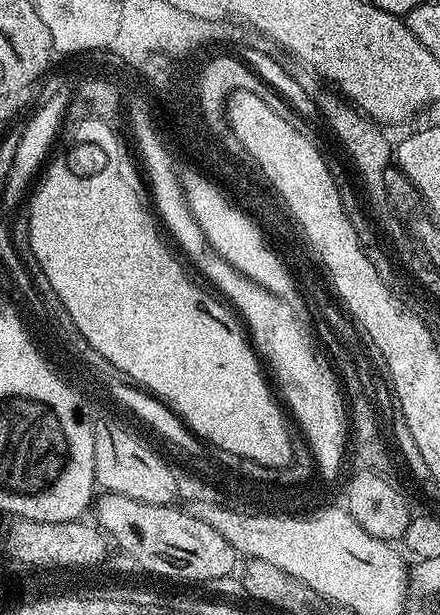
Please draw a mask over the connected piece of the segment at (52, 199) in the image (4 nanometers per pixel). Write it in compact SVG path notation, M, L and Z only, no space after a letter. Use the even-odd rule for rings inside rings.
M103 171L99 181L79 181L77 191L71 191L71 189L45 189L38 184L34 193L33 202L31 202L32 197L28 202L28 205L30 205L27 230L29 232L30 249L35 253L35 257L39 261L39 267L43 269L43 273L51 281L55 294L61 300L62 306L69 313L70 319L74 323L74 327L80 331L86 343L94 348L96 352L101 353L130 382L136 383L141 389L165 402L202 442L208 443L210 441L210 446L213 449L222 449L235 456L239 453L246 453L256 460L266 463L282 464L282 462L288 460L289 446L288 442L285 441L285 430L282 429L280 417L278 417L276 408L270 400L274 390L271 385L269 386L265 382L266 370L263 368L242 322L212 292L209 292L210 294L204 293L181 270L180 263L169 254L168 247L161 242L161 237L157 234L158 222L155 220L155 213L151 208L150 194L144 193L140 187L135 187L133 173L131 171Z

